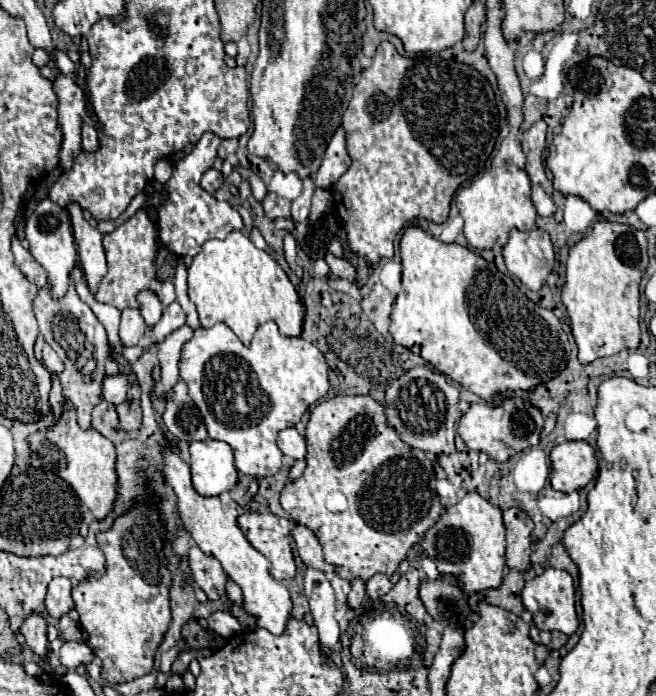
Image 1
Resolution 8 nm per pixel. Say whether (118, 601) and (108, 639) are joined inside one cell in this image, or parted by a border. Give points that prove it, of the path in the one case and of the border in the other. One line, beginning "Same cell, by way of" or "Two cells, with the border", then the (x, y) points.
Same cell, by way of (117, 621)

